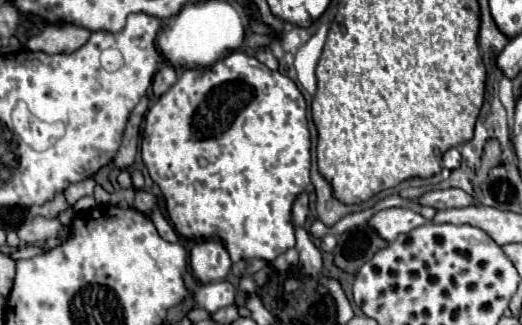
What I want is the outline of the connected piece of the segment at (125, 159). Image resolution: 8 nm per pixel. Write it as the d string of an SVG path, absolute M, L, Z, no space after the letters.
M144 96L138 102L138 106L134 108L134 112L132 112L132 116L128 120L128 126L124 130L124 142L122 142L116 158L114 158L114 164L120 170L128 168L134 162L134 158L136 158L136 152L138 152L138 136L140 136L140 122L144 118L144 112L148 110L148 102L150 102L148 96Z

